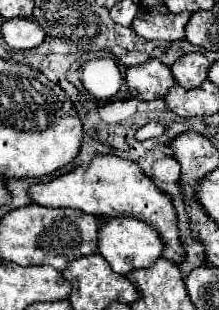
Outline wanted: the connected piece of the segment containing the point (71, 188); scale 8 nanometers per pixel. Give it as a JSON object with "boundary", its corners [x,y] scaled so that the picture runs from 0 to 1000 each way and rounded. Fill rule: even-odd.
{"boundary":[[[521,500],[429,506],[402,532],[365,532],[219,590],[155,590],[146,642],[201,668],[329,668],[457,700],[612,700],[731,745],[731,765],[749,771],[749,835],[822,848],[849,829],[776,629],[721,610],[712,590],[612,519],[566,519]]]}

